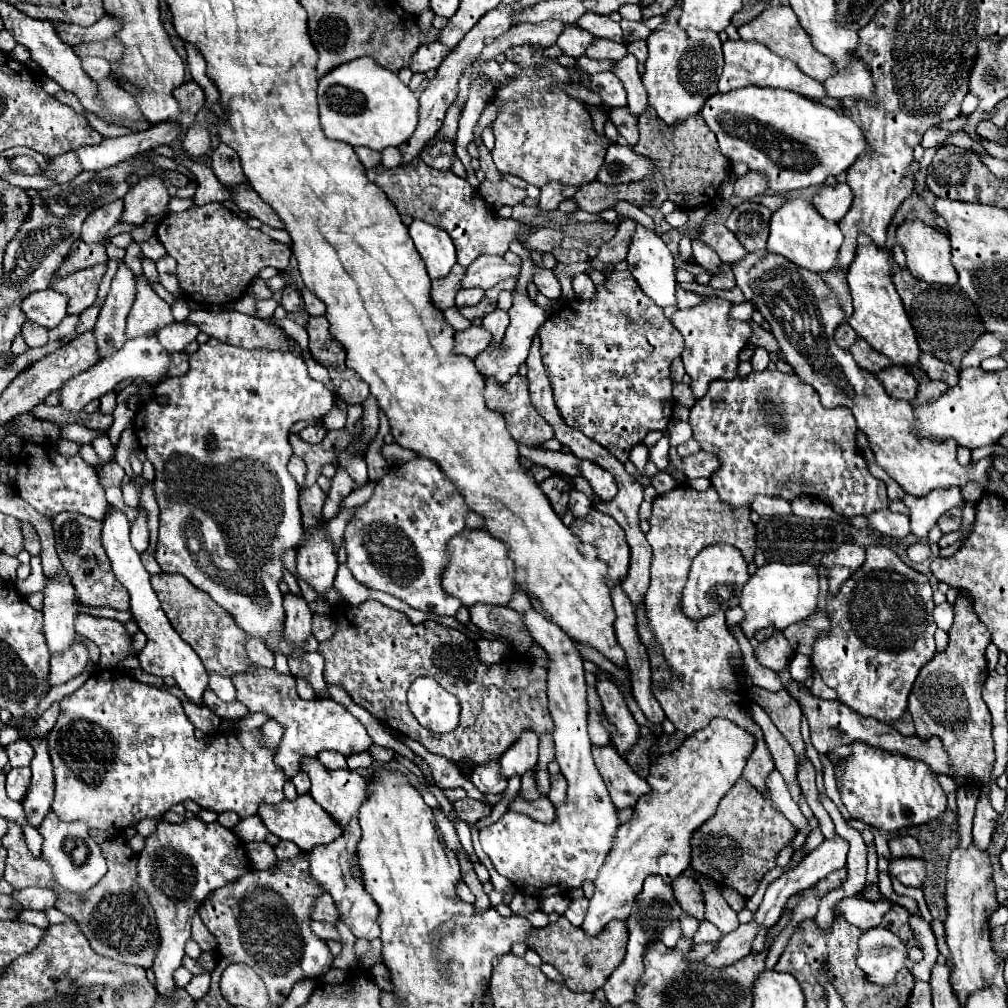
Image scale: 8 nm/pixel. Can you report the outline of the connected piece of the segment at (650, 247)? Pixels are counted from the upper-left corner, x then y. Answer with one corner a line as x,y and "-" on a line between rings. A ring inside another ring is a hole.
637,225
637,231
633,235
629,253
627,253
627,263
629,263
629,271
635,277
635,281
639,283
639,287
643,289
643,293
647,297
651,297
655,301
657,307
665,309
665,307
673,307
677,309
677,281
675,281
675,265
673,265
673,255
667,249
667,245
649,229
645,229
643,225

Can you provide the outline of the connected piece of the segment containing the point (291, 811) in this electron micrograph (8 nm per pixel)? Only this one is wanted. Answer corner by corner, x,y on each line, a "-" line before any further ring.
307,793
307,795
299,795
295,801
281,801
277,805
261,805
261,809
257,811
257,815
261,817
261,821
267,825
267,829
285,839
285,841
293,841
295,845
301,847
301,851
311,851
315,845
325,845
325,843
331,843
335,841
343,831
335,825
333,817
313,801
313,797

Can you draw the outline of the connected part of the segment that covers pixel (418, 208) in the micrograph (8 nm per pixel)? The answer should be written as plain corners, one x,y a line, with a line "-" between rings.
419,157
395,169
385,169
381,165
375,169
367,169
367,179
379,185
385,195
395,203
405,225
421,219
447,231
457,249
457,263
463,267
467,267
479,255
503,257
509,249
509,243
517,237
521,229
519,221
501,219
497,213
493,213
485,199
479,195
479,191
467,183
467,179
457,177
453,171
433,169
425,165

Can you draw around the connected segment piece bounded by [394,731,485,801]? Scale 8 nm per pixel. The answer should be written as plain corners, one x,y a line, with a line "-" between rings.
394,731
394,733
400,741
428,763
432,772
432,777
440,789
444,790
461,787
467,791
469,797
479,799
479,801
485,801
483,795
481,795
481,791
477,791
475,785
473,785
466,776
460,773
461,771
455,767
451,761
439,755
430,753
419,742
412,740
400,732

